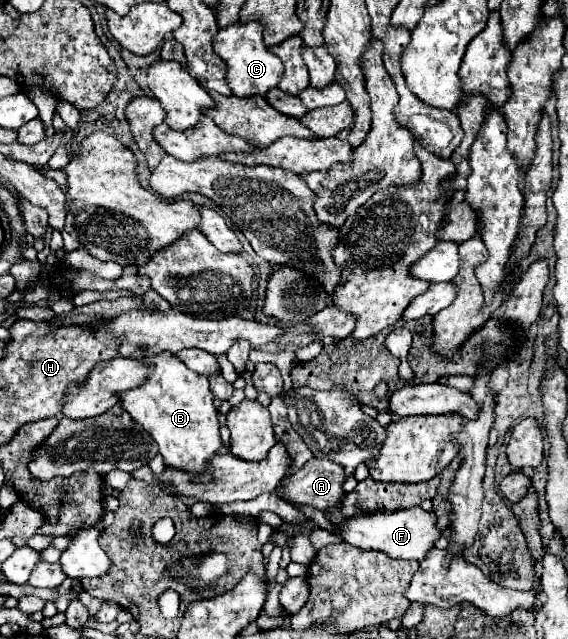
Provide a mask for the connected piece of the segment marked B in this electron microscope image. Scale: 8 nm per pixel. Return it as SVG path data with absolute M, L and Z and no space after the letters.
M162 351L142 361L152 365L152 375L142 387L120 395L122 407L158 443L158 453L164 457L166 467L192 473L194 483L210 483L210 479L214 479L214 475L210 475L210 459L220 451L222 439L208 379L190 371L176 355L170 355L170 351Z

